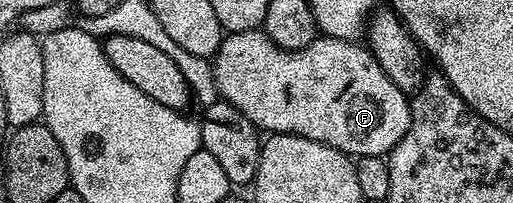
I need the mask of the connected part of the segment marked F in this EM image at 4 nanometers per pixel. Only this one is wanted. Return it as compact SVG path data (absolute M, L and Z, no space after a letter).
M248 30L242 34L229 34L222 37L221 46L217 49L216 55L212 59L213 79L217 85L218 95L235 108L239 108L239 112L243 112L243 116L247 116L247 120L251 120L251 124L256 126L258 131L275 134L302 134L309 140L319 140L323 144L335 147L336 150L341 150L344 154L350 156L363 158L367 156L385 156L406 135L407 128L410 127L410 99L408 95L393 84L369 48L359 45L361 44L350 39L318 36L311 44L307 44L307 48L291 51L276 46L261 30Z

